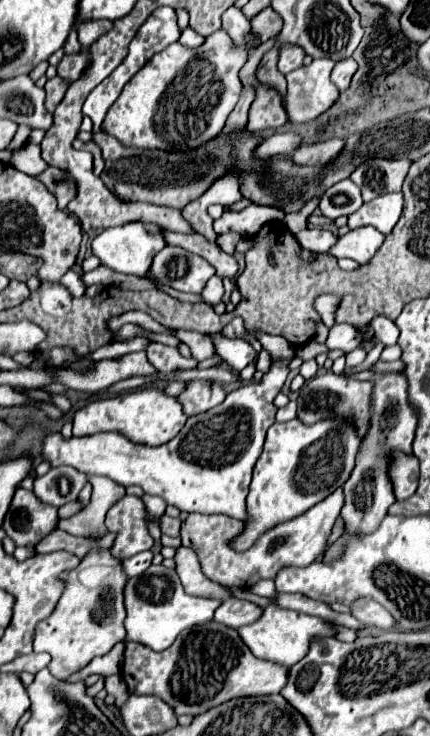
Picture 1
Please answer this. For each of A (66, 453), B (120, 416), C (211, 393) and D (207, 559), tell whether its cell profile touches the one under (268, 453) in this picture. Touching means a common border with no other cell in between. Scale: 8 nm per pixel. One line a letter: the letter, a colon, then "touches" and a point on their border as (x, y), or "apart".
A: touches (252, 471)
B: apart
C: apart
D: touches (277, 523)

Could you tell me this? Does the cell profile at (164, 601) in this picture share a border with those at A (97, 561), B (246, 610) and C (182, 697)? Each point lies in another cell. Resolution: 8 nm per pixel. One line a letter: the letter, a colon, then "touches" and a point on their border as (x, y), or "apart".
A: touches (125, 609)
B: touches (215, 610)
C: touches (173, 640)

